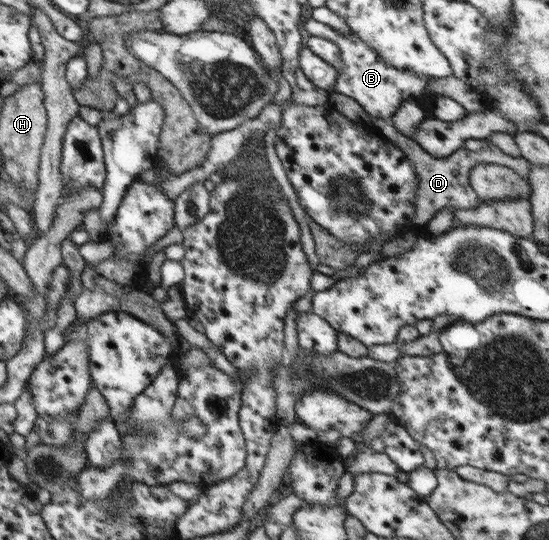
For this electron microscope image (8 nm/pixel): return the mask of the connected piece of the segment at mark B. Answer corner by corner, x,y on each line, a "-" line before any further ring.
310,18
302,23
302,31
305,36
318,36
336,43
341,52
341,67
337,73
334,87
328,93
340,93
346,97
352,97
368,113
373,120
386,119
393,116
406,101
418,103
421,107
430,109
436,94
430,92
430,83
435,81
428,75
418,75
414,71
400,69
389,65
378,53
364,42
354,32
352,34
340,34
328,24
320,23

